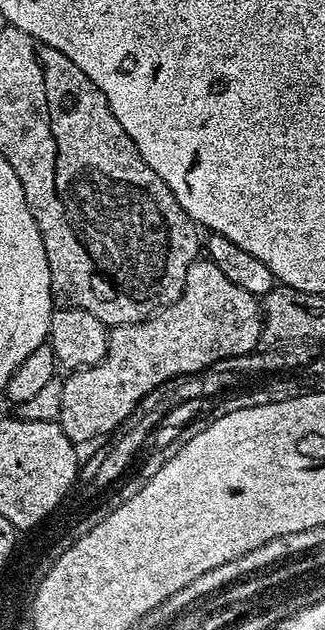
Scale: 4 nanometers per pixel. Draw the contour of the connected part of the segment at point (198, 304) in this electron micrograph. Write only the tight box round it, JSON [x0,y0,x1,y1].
[59,257,263,445]

